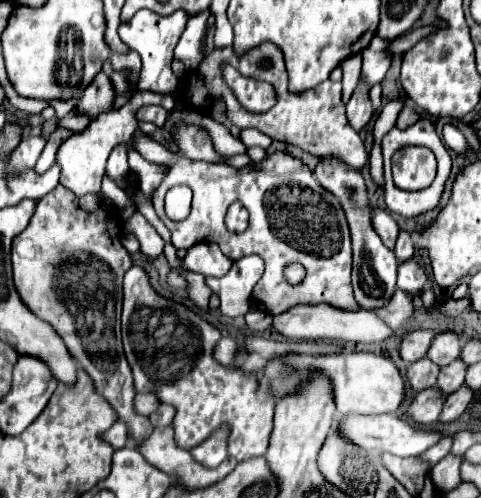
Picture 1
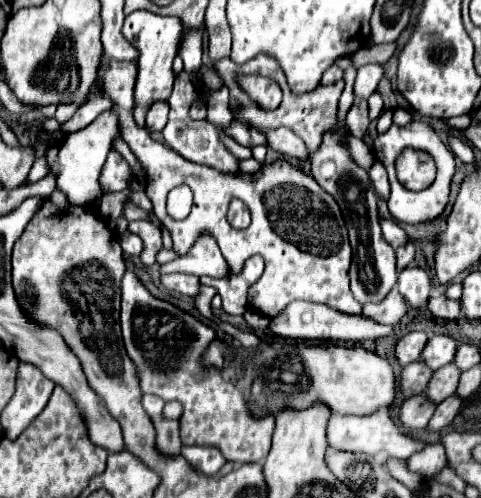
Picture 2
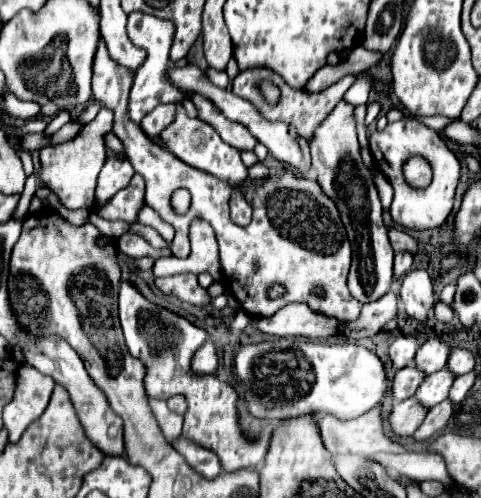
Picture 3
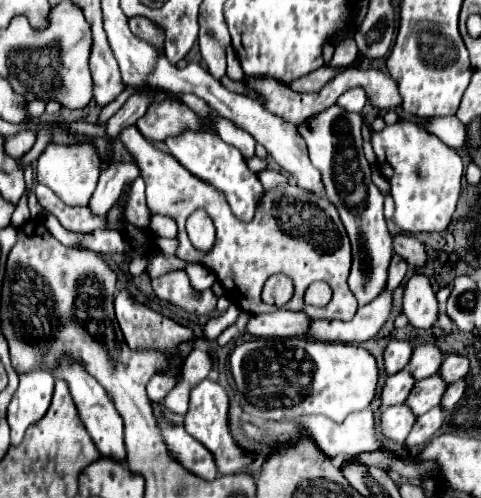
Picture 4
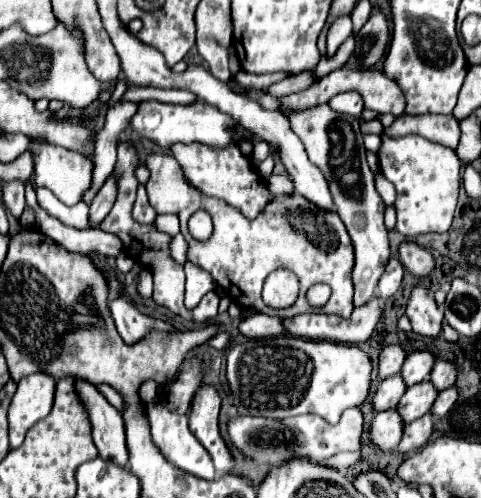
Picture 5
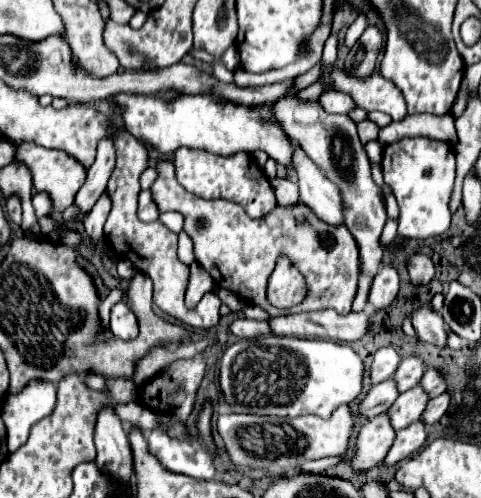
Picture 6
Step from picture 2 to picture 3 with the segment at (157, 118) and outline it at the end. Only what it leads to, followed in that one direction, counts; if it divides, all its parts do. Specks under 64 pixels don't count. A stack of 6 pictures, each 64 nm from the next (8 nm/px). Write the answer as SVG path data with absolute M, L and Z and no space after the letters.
M160 104L148 114L148 118L144 118L140 122L140 126L142 126L142 130L148 138L158 138L160 132L164 128L168 128L168 124L172 124L174 116L176 116L176 106L174 104L164 104L164 106Z

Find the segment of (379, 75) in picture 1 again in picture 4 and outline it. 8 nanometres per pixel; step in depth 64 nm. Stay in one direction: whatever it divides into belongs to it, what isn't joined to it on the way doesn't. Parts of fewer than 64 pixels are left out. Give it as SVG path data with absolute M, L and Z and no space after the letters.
M352 88L352 90L344 92L344 94L336 100L336 106L344 108L344 110L348 110L348 112L358 112L358 114L362 112L364 104L366 104L366 94L364 94L362 88Z

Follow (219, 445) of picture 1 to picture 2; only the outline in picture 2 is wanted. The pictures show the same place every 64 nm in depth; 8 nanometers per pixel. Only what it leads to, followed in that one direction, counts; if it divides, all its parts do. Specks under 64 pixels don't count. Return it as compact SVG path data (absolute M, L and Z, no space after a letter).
M182 446L182 456L196 468L196 470L200 470L202 474L206 474L206 476L214 476L222 466L224 466L224 456L220 456L220 450L216 450L216 448L208 448L208 446L204 446L204 448L200 448L200 446L192 446L192 448L188 448L188 446Z

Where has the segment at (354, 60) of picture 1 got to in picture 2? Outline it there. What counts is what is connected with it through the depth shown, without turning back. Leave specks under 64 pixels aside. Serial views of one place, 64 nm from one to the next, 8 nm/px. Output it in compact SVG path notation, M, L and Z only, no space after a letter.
M343 56L335 61L335 64L344 70L345 87L338 104L338 122L332 132L324 134L324 140L316 152L310 154L312 164L312 176L316 182L334 196L334 200L340 204L340 210L344 212L344 222L348 228L350 244L352 244L352 266L350 266L350 290L354 298L360 304L368 302L380 302L386 298L386 294L396 284L396 256L390 244L384 240L380 230L380 216L376 206L376 192L372 190L372 182L368 176L368 170L360 168L350 154L346 138L350 136L350 130L346 126L346 114L352 106L352 84L356 78L357 69L354 68L349 56Z

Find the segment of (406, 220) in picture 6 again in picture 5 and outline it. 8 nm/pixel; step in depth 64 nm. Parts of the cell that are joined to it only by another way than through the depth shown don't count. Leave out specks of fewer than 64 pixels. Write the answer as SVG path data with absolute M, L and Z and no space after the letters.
M422 136L382 138L378 152L382 174L396 188L396 230L404 236L447 232L452 225L460 190L460 160L448 146L430 142Z

